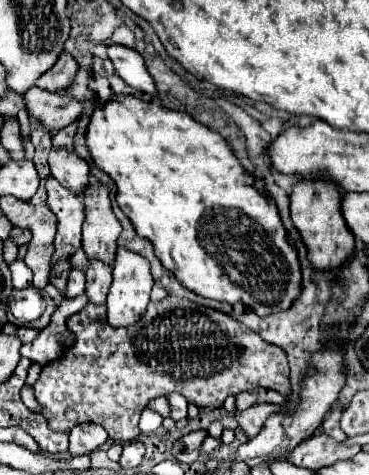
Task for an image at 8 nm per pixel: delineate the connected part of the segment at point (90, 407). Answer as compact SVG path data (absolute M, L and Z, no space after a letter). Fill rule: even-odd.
M167 296L165 300L161 302L149 302L147 310L141 314L141 320L137 320L137 324L133 326L125 326L125 328L113 328L107 320L105 320L105 306L95 306L95 304L87 304L81 312L73 314L67 318L67 328L69 332L75 336L73 344L61 354L61 360L57 360L57 364L49 364L49 368L43 368L39 380L35 382L35 398L41 406L41 412L45 418L47 418L47 424L51 430L57 430L57 432L71 432L73 426L79 426L79 424L85 424L85 422L93 422L93 424L99 424L107 430L109 438L113 440L121 440L121 442L133 442L141 432L137 428L139 424L139 416L141 412L147 408L147 404L153 400L153 398L159 398L159 396L165 396L169 392L179 392L183 394L189 402L193 402L195 406L211 406L211 408L219 408L223 406L225 398L229 394L239 394L239 392L245 392L245 390L255 390L255 386L259 388L271 388L271 390L277 390L279 394L287 396L291 390L289 390L289 366L287 366L287 356L285 352L281 352L281 348L275 348L267 342L261 340L259 334L255 334L253 330L245 328L241 322L237 322L235 318L223 314L223 312L217 312L217 310L211 310L211 308L205 308L205 306L197 306L195 302L189 302L185 298L175 298L175 296Z

